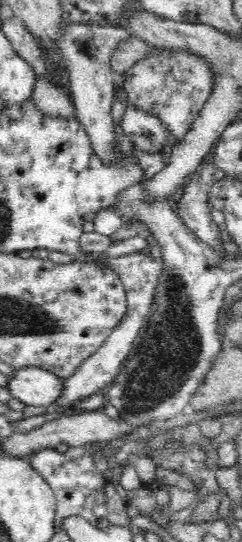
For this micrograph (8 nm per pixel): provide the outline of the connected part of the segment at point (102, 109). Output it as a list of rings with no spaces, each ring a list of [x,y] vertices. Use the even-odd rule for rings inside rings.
[[[67,24],[66,34],[60,36],[60,53],[69,66],[69,77],[71,81],[71,97],[75,106],[75,116],[93,143],[93,149],[102,161],[115,163],[118,150],[115,144],[115,126],[111,117],[114,101],[114,88],[117,77],[111,69],[112,54],[118,48],[118,42],[130,40],[136,37],[136,33],[125,24],[113,25],[87,25]]]

